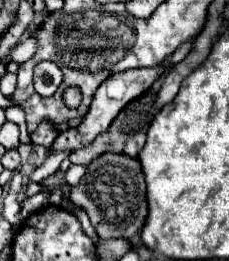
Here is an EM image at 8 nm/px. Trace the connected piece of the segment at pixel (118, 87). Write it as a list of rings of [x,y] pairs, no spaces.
[[[185,43],[185,45],[181,45],[165,63],[161,63],[161,65],[157,65],[157,67],[149,67],[149,69],[133,69],[133,71],[121,71],[121,73],[113,73],[109,79],[105,79],[105,83],[101,83],[101,87],[95,91],[95,97],[93,97],[93,103],[91,103],[91,107],[89,107],[89,111],[87,111],[87,115],[83,117],[83,121],[77,125],[77,127],[69,127],[69,129],[65,129],[65,131],[61,131],[59,135],[57,135],[57,143],[53,143],[53,147],[49,147],[49,153],[47,153],[47,157],[49,155],[53,155],[53,153],[57,153],[57,151],[77,151],[79,147],[85,147],[85,145],[89,145],[99,133],[103,133],[103,131],[107,131],[107,127],[111,125],[111,121],[117,117],[117,113],[129,103],[129,101],[133,101],[135,97],[139,97],[141,93],[145,93],[145,91],[149,91],[149,87],[157,81],[157,77],[165,71],[165,67],[169,65],[169,63],[179,63],[187,53],[191,51],[191,43]]]

